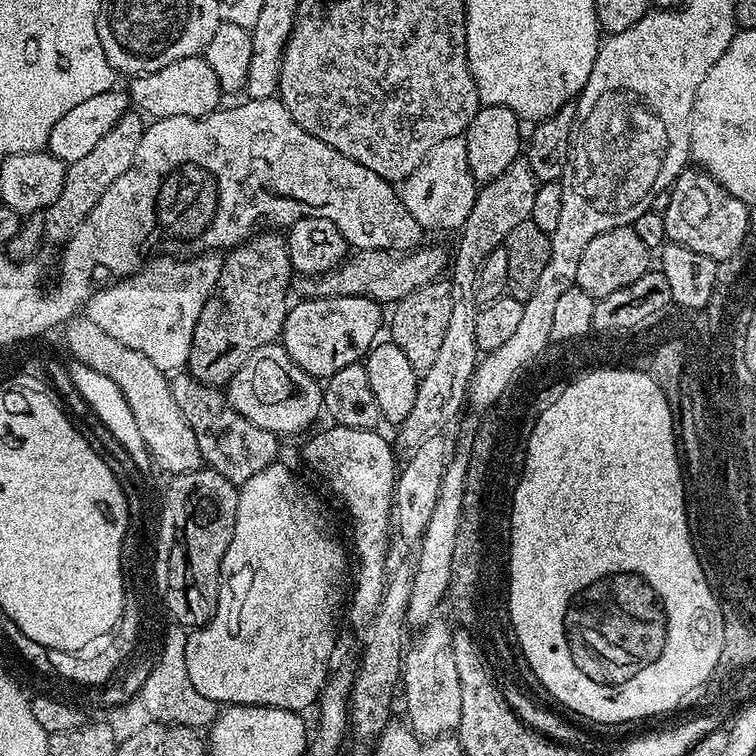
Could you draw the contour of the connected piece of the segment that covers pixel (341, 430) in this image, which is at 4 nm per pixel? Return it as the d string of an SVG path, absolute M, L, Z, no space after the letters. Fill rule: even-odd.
M338 424L328 426L325 432L310 437L304 444L305 462L328 483L329 490L344 503L352 519L352 544L356 547L356 560L354 556L354 587L350 592L350 608L366 618L375 616L384 597L384 555L388 552L388 528L390 532L394 524L392 495L398 475L398 460L396 464L393 445L390 440L388 445L382 433L371 428L354 430Z

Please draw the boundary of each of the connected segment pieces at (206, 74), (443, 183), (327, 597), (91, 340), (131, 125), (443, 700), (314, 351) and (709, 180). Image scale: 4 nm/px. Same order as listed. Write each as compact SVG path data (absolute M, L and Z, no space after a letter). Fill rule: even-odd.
M203 55L170 62L170 66L162 66L162 70L137 75L133 80L136 81L127 85L126 91L131 103L148 118L161 120L171 116L209 116L222 104L220 83Z
M463 136L446 138L446 142L438 142L434 146L432 155L427 156L399 185L398 188L402 202L410 214L419 222L421 228L453 228L459 230L464 227L466 218L476 201L478 182L472 176L466 156L466 142Z
M283 462L258 470L238 488L238 514L230 546L222 558L216 612L212 621L195 629L186 642L186 674L190 674L194 690L218 706L257 704L299 713L311 704L313 707L329 679L328 663L336 648L340 615L344 608L346 612L349 584L349 557L344 557L339 538L320 513L319 498L312 496Z
M76 318L63 329L64 340L68 343L68 352L72 360L90 366L90 370L98 370L98 374L106 374L118 390L122 390L122 398L134 413L134 422L142 433L142 442L146 442L146 450L152 458L153 465L167 474L193 472L204 464L202 454L198 450L198 438L194 430L186 422L186 418L178 410L178 402L174 402L174 394L169 377L146 354L138 354L138 350L130 350L130 346L122 346L118 338L110 338L106 330L94 326L86 318Z
M129 110L116 123L114 130L108 131L83 158L78 158L78 162L67 165L62 182L62 194L58 194L55 202L42 213L45 241L63 242L76 234L76 228L82 226L90 210L98 206L98 198L102 198L102 194L106 194L106 190L110 190L110 186L114 186L114 182L118 182L118 178L122 178L122 174L130 170L134 154L138 150L138 142L142 142L145 127L145 121L135 111Z
M440 618L419 629L420 637L411 641L404 653L402 673L402 704L408 711L407 727L422 740L455 733L462 718L462 682L458 680L458 665L454 662L452 630Z
M313 296L300 298L284 319L282 343L286 354L311 376L327 378L351 364L359 364L380 332L381 305L365 296Z
M695 171L681 172L667 193L663 211L666 234L671 243L698 250L698 254L706 254L711 260L725 262L735 257L749 238L749 205L734 198L734 194L727 192L713 176Z

